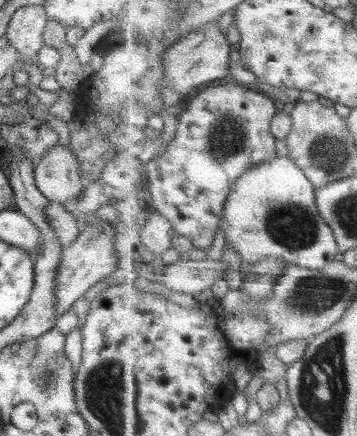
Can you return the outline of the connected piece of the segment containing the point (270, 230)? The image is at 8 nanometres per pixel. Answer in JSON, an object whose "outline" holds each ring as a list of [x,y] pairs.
{"outline":[[[289,156],[262,162],[238,180],[226,204],[221,227],[228,233],[224,245],[236,247],[244,262],[252,264],[274,257],[318,270],[334,262],[341,252],[334,227],[322,217],[317,186]]]}

